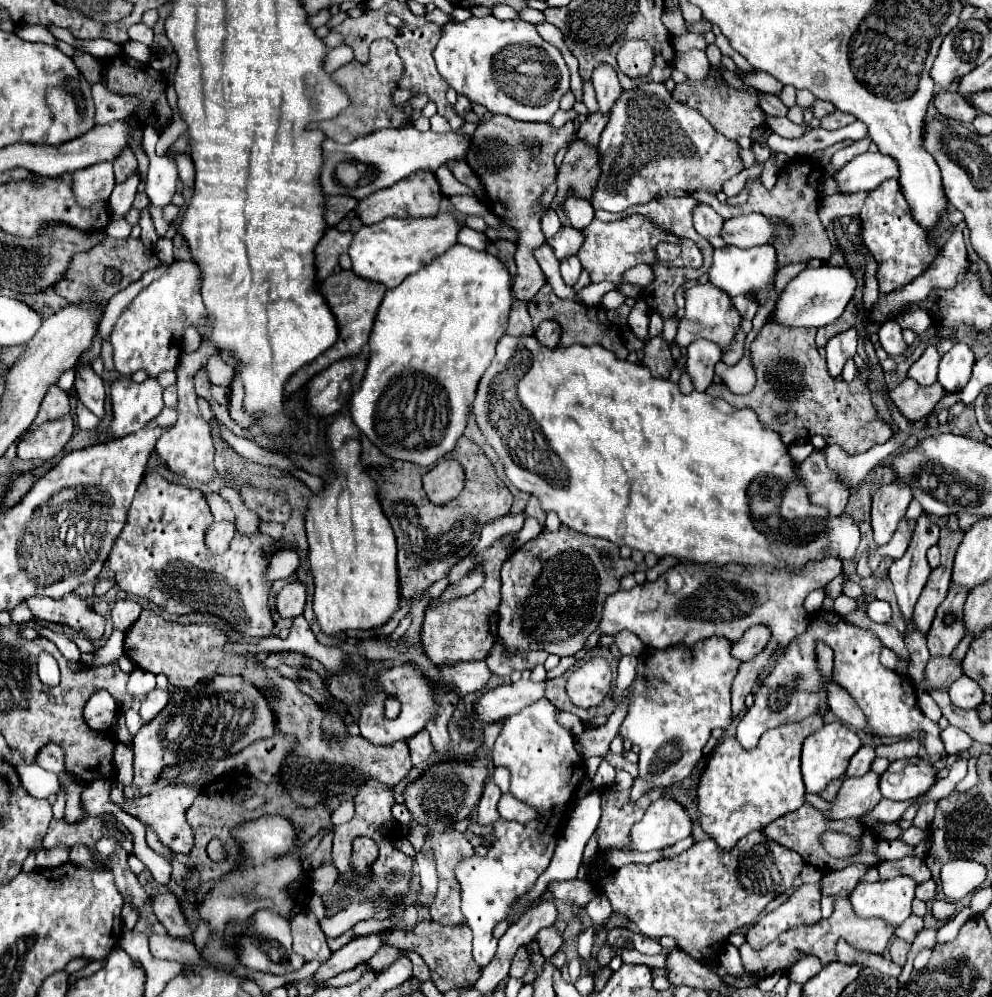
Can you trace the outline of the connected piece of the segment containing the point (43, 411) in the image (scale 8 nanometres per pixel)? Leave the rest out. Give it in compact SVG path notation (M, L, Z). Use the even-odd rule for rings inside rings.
M52 385L40 405L38 417L34 419L28 431L37 428L42 423L52 421L52 419L64 419L64 417L74 417L74 411L70 407L70 395L66 391L62 391L58 385Z

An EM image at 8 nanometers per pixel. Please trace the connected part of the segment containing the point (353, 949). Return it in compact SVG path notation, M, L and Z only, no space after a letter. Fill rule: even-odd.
M372 933L372 935L362 935L352 939L348 945L334 951L334 955L316 971L314 979L328 981L330 977L342 971L354 969L360 961L370 959L380 949L380 943L382 943L382 933Z

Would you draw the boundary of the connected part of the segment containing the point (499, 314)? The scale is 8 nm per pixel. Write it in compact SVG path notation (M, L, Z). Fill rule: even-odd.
M454 245L450 251L446 251L444 255L440 255L438 259L434 259L428 267L424 267L422 271L410 275L406 281L402 281L398 287L394 289L388 289L386 295L384 295L384 301L378 309L378 315L376 315L376 321L374 321L374 329L372 329L372 335L370 335L370 355L368 355L368 369L366 369L366 375L362 379L362 385L360 385L360 391L356 389L354 395L352 395L352 401L350 401L350 415L352 415L352 421L358 425L358 429L388 457L392 459L402 459L402 461L410 461L410 463L416 463L416 465L422 465L422 467L428 467L432 465L434 461L438 461L440 457L444 457L446 453L450 453L456 445L456 441L460 439L462 431L466 429L466 423L468 423L468 415L470 415L470 407L472 407L472 401L474 401L474 391L476 391L476 385L478 385L478 379L480 375L486 371L486 367L490 365L492 357L494 357L494 347L496 343L500 341L500 337L506 333L506 327L508 327L508 315L510 315L510 307L514 303L514 297L512 297L512 277L506 269L506 265L490 255L488 251L476 251L476 249L470 249L466 245Z

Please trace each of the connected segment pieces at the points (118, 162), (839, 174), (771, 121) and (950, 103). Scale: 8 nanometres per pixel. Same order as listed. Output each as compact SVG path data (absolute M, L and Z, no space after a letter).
M124 149L116 159L114 159L114 175L116 183L122 183L128 175L132 175L138 169L138 161L132 153L132 149Z
M860 153L834 173L834 181L840 193L858 193L878 187L884 179L898 179L898 167L894 159L882 153Z
M766 114L766 125L772 132L788 139L801 137L807 127L805 123L798 125L791 122L787 117L774 117L768 114Z
M940 91L936 95L934 105L944 117L958 119L962 123L970 123L976 117L976 109L970 105L970 101L964 99L962 95L958 95L958 93L944 93L944 91Z

